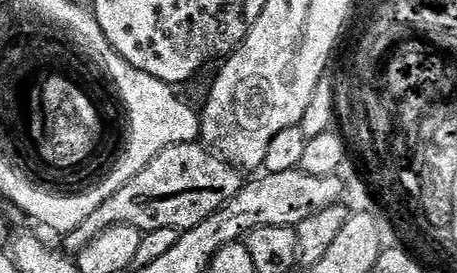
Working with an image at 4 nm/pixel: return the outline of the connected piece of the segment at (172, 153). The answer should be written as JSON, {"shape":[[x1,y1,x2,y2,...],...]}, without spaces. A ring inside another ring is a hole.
{"shape":[[199,141,174,144,158,152,148,167,138,172,129,183,123,184,78,228,63,235,63,249,79,252,112,226,132,226,141,232,158,228,174,228,181,232,192,230,202,224,202,220,214,216,214,212,221,210,231,198,238,196,241,185,241,171,209,147]]}

